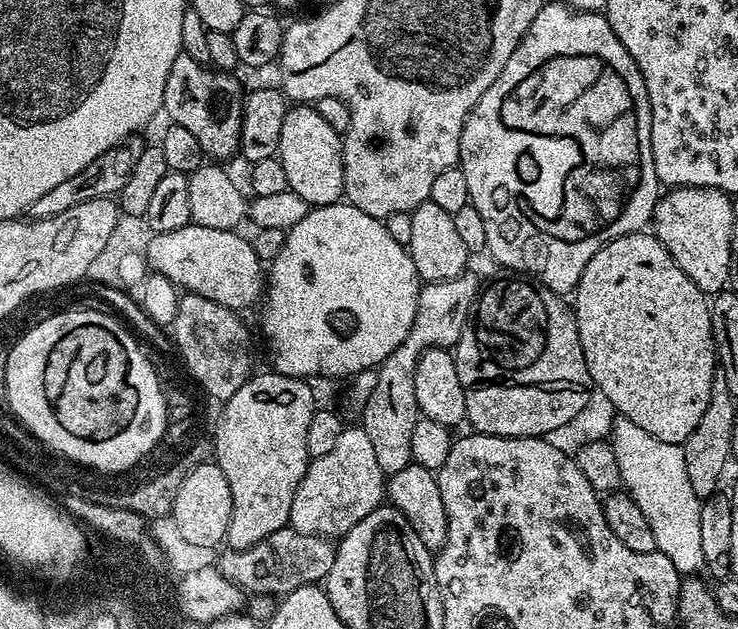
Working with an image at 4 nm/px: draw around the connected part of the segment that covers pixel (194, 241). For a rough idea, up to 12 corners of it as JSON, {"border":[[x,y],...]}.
{"border":[[193,223],[157,232],[153,273],[233,310],[259,305],[251,239]]}

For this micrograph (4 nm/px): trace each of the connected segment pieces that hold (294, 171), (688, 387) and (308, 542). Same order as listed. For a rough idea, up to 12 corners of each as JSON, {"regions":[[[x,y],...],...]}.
{"regions":[[[308,102],[289,107],[278,158],[310,206],[344,194],[344,141]],[[648,230],[582,270],[595,391],[683,445],[717,375],[710,300]],[[285,526],[224,550],[222,575],[246,594],[280,598],[320,584],[329,537]]]}

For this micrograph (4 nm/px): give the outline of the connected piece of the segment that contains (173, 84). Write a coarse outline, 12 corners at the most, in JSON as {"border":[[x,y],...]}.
{"border":[[180,55],[163,111],[228,162],[245,93],[235,75]]}

